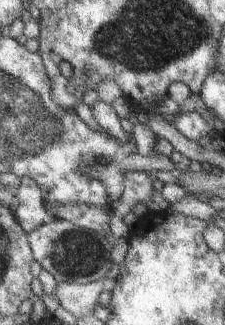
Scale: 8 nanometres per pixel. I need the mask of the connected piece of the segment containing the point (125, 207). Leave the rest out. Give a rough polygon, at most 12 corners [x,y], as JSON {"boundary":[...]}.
{"boundary":[[142,171],[122,174],[122,193],[110,201],[109,233],[128,237],[122,217],[148,203],[157,185]]}

